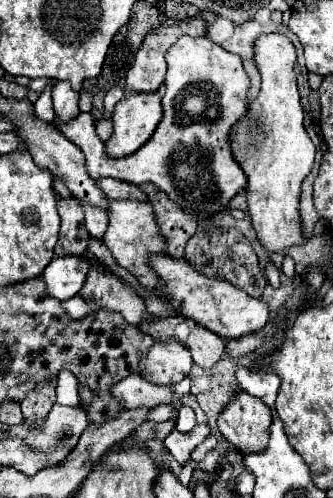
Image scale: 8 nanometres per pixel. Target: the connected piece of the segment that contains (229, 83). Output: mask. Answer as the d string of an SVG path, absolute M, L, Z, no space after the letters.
M181 36L169 50L167 50L167 76L165 76L165 94L163 94L163 120L159 122L155 134L143 144L137 152L123 156L123 158L111 158L105 152L105 142L95 132L95 120L91 114L79 114L79 118L71 122L59 122L53 120L55 126L77 144L87 160L87 170L93 180L99 178L117 178L131 184L145 184L153 182L157 188L161 188L175 204L179 204L185 212L197 216L199 220L205 220L219 210L223 210L229 200L245 188L245 172L235 164L229 148L229 130L247 112L247 90L249 90L249 76L241 64L241 58L237 54L231 54L211 42L209 38L191 38Z

